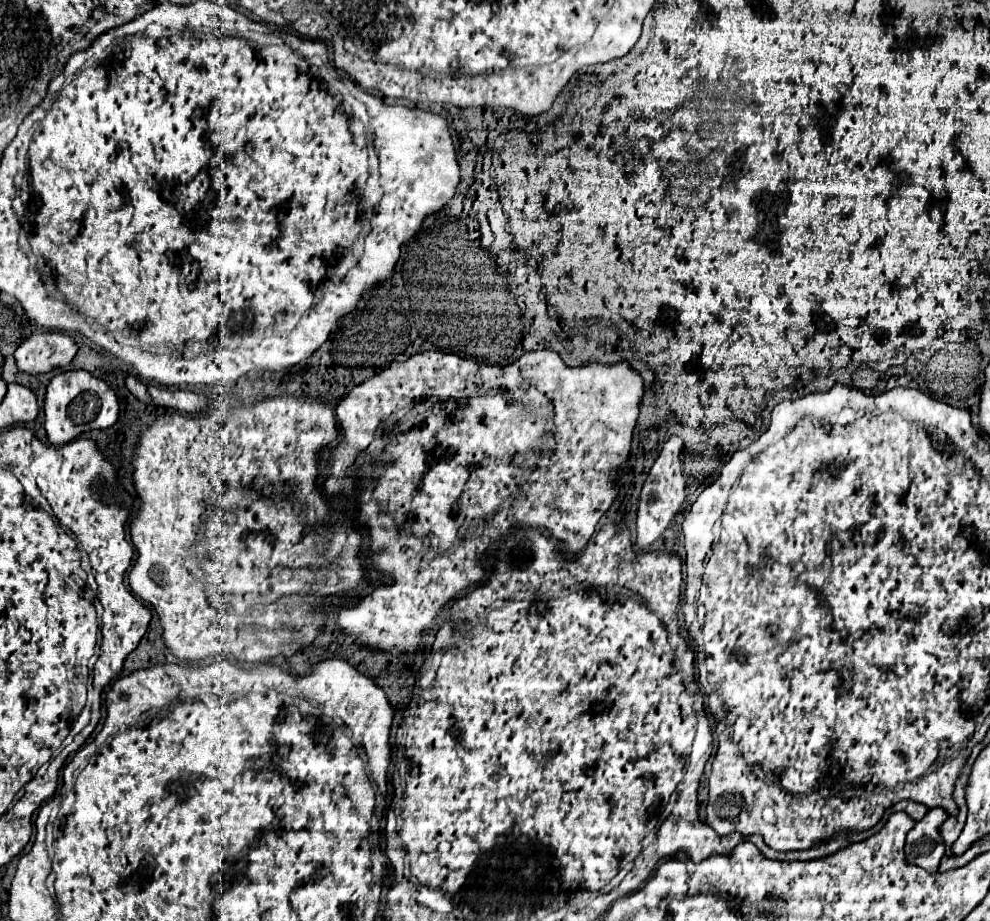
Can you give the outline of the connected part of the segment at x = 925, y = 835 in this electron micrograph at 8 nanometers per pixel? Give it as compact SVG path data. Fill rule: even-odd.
M935 807L929 809L929 813L921 821L917 821L917 825L907 833L907 843L905 843L907 861L931 873L937 871L939 861L945 853L945 843L939 827L947 817L949 813L943 807Z

